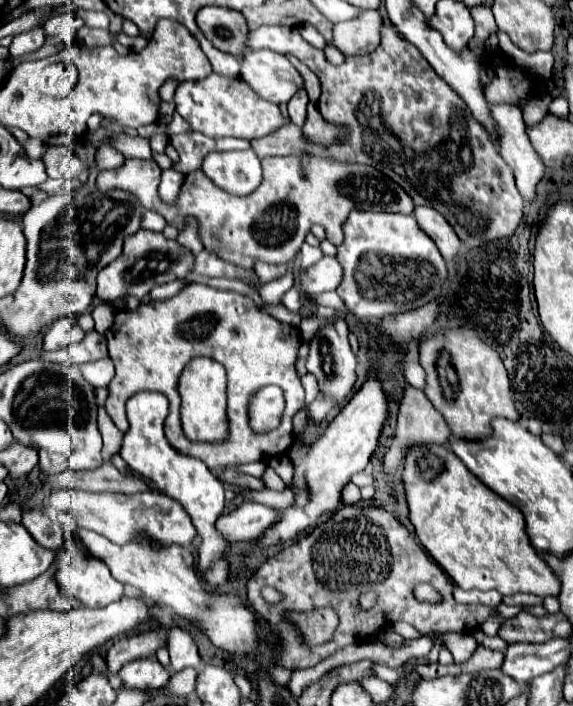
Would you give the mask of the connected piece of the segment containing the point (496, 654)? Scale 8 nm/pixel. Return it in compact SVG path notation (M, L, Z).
M479 646L471 660L459 664L459 672L479 672L479 670L487 670L487 668L501 668L501 664L503 664L503 652L487 650L487 648Z

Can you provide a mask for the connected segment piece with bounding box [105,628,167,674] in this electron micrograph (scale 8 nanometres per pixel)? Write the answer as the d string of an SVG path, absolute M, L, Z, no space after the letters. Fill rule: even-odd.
M161 628L151 630L151 632L143 632L143 634L137 634L137 636L121 638L107 652L107 658L105 658L107 668L113 674L117 674L119 668L123 664L127 664L129 660L137 660L137 658L151 656L165 642L167 642L167 634Z

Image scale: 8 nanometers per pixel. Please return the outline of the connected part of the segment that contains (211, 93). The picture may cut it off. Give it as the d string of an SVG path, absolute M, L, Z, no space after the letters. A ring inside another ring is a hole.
M209 74L203 80L181 82L175 92L175 104L177 104L177 112L191 124L191 128L209 138L235 136L235 138L253 140L289 122L289 118L281 116L277 104L257 96L243 78L227 78L219 74Z

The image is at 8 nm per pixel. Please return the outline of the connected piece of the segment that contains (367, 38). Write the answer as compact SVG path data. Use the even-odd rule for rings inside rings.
M363 10L357 18L335 24L333 46L337 46L345 56L373 52L381 40L383 18L377 10Z

